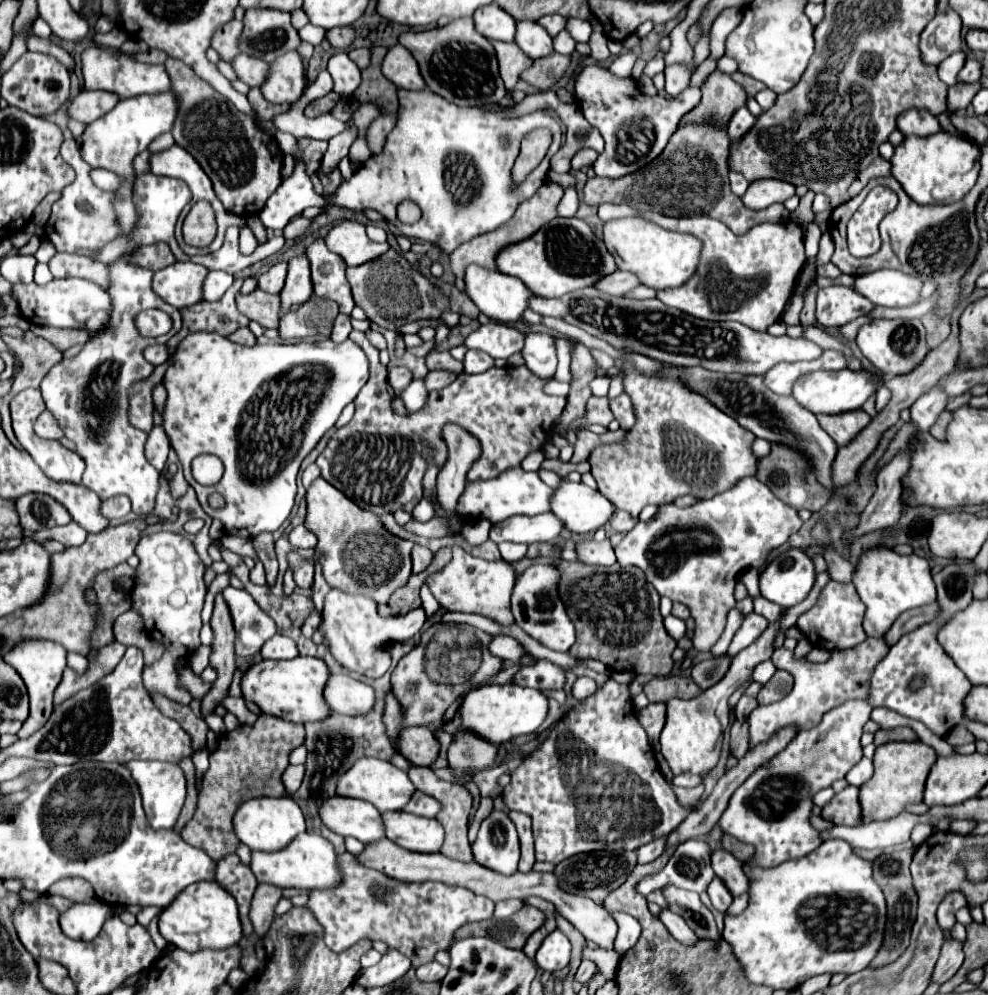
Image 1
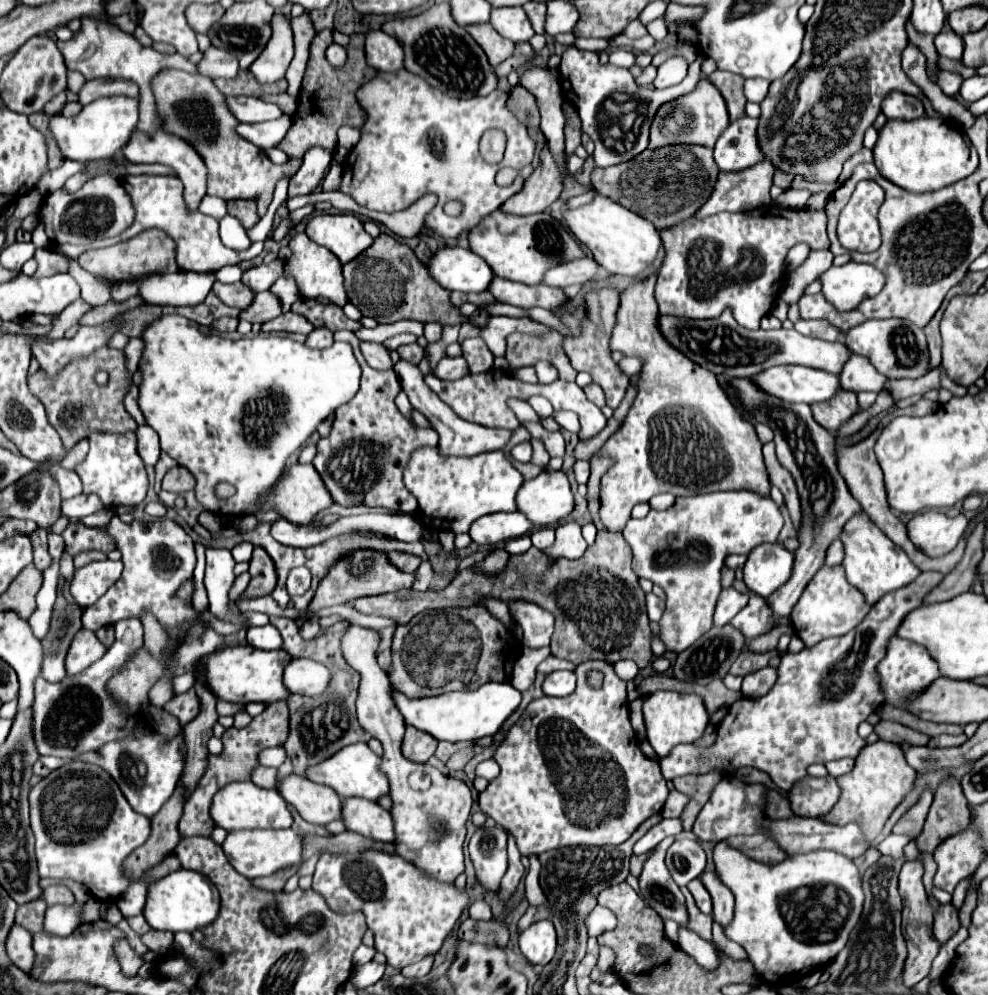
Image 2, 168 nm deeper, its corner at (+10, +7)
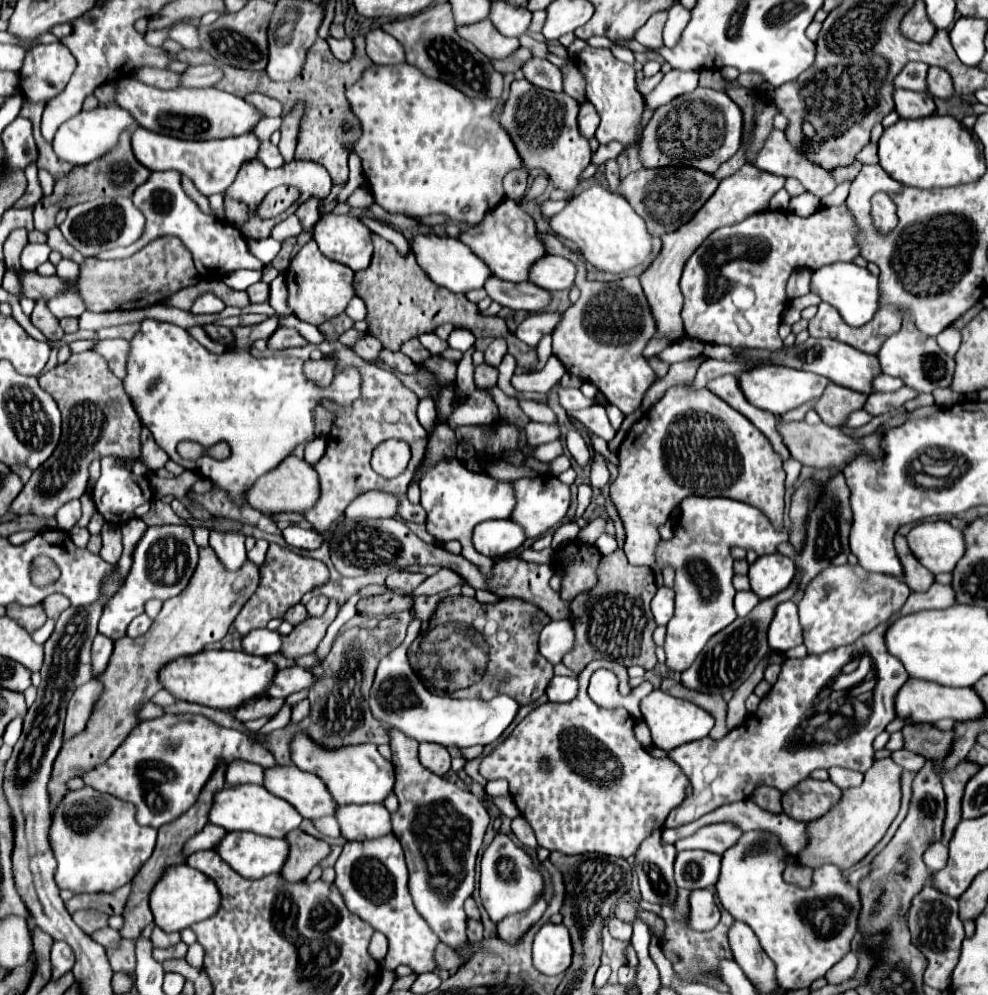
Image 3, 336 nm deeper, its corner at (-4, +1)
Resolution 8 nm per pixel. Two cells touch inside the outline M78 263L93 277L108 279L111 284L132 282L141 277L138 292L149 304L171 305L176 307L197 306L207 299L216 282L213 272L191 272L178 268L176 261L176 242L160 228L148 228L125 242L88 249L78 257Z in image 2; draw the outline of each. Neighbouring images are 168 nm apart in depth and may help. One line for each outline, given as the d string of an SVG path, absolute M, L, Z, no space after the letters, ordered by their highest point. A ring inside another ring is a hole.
M148 228L134 238L115 245L88 249L80 254L78 263L93 277L108 279L111 284L132 282L153 273L174 273L180 269L176 261L176 242L160 228Z
M213 272L153 273L146 276L138 286L140 296L149 304L176 307L197 306L207 299L216 282Z

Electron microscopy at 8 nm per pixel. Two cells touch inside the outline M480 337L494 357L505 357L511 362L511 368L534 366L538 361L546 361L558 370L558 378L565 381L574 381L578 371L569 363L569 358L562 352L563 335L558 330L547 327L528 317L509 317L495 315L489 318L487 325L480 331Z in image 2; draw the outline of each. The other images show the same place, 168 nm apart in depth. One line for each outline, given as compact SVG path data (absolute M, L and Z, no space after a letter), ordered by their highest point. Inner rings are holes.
M495 315L489 318L487 325L480 331L480 337L494 357L505 357L506 338L511 333L518 332L524 334L544 335L544 332L552 331L539 322L528 317L509 317L507 315Z
M558 330L533 335L514 332L506 338L507 360L511 368L534 366L538 361L546 361L558 370L558 378L574 381L578 371L569 363L569 358L562 352L563 335Z

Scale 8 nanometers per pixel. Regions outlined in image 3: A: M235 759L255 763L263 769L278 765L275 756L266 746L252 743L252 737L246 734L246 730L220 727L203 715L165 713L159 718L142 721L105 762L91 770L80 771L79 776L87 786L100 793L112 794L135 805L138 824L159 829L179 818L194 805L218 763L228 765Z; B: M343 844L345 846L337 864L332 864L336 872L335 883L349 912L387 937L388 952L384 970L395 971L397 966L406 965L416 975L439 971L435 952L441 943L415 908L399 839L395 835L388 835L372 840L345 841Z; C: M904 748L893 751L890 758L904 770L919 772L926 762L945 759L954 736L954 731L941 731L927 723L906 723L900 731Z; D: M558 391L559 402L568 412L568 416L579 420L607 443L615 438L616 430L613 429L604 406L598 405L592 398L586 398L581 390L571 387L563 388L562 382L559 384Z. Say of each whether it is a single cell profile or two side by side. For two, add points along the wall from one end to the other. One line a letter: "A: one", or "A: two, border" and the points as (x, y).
A: one
B: one
C: two, border (904, 746), (911, 752), (920, 753), (928, 760)
D: two, border (596, 404), (581, 408), (567, 411)

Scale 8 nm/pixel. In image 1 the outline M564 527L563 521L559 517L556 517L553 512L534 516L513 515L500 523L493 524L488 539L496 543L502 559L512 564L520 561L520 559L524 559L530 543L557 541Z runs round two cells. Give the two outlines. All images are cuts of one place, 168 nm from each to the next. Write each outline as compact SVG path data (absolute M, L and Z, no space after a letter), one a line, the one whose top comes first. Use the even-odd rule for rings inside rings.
M553 512L539 515L513 515L493 524L489 538L496 544L501 542L522 543L557 541L565 525Z
M501 542L496 544L499 554L507 563L516 563L520 559L524 559L528 545L522 543Z

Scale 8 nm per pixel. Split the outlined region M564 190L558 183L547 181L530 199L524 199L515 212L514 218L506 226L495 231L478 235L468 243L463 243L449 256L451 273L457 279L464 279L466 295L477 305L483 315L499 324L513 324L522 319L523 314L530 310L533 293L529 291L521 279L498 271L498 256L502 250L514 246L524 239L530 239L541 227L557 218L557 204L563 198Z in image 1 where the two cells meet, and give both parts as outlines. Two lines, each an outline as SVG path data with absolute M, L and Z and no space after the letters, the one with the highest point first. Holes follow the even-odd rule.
M547 181L530 199L524 199L518 204L514 218L511 218L506 226L499 227L499 229L484 233L483 235L478 235L468 243L463 243L462 246L455 249L449 256L451 273L453 273L457 279L464 279L466 271L470 266L483 267L483 269L488 269L488 271L497 271L497 260L502 250L506 250L507 247L523 242L524 239L530 239L541 227L544 227L545 224L557 218L556 208L561 198L563 198L563 194L564 190L561 185Z
M470 266L464 277L466 295L477 305L483 315L499 324L513 324L522 319L523 314L530 310L530 300L533 293L529 291L521 279L506 275L500 271L488 271L483 267Z

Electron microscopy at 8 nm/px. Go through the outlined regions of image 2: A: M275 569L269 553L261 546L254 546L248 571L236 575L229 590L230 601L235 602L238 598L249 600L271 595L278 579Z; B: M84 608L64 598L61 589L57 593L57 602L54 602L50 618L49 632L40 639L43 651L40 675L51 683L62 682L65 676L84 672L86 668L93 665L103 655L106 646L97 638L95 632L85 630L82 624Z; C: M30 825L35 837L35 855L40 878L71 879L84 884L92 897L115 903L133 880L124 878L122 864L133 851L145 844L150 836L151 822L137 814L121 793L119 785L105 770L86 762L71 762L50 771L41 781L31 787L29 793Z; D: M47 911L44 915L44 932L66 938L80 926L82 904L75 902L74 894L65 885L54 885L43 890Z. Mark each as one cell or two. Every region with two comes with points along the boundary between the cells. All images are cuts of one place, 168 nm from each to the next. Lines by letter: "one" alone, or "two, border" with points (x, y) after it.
A: two, border (248, 570), (250, 578), (240, 597)
B: two, border (83, 628), (74, 636), (66, 652), (64, 665), (65, 671), (68, 674)
C: one
D: two, border (74, 902), (70, 905), (55, 904), (47, 907)

